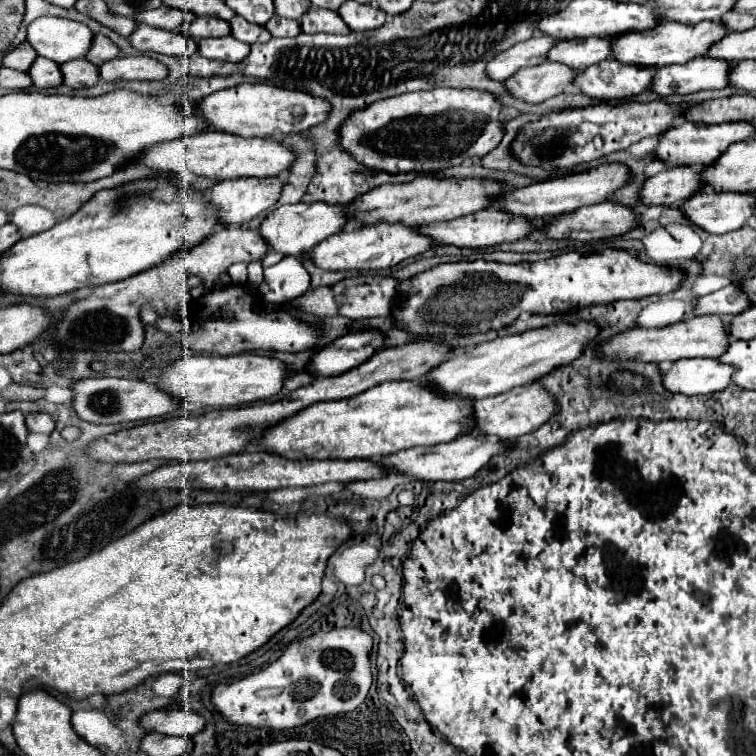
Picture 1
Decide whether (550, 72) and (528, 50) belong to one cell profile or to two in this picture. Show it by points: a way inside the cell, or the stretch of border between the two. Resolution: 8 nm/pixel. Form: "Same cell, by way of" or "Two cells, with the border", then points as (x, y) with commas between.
Two cells, with the border (503, 82), (509, 79), (511, 75), (515, 75), (519, 69), (540, 65), (543, 61), (547, 60)

